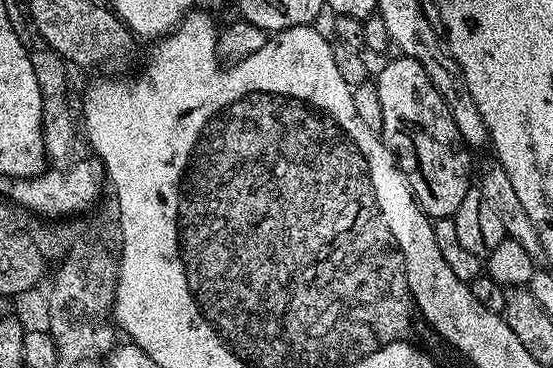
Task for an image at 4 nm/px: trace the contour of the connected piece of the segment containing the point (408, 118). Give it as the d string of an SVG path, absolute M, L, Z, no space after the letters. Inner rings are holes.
M396 56L378 74L375 74L379 104L383 104L383 128L380 135L396 158L398 166L405 174L413 195L417 197L417 205L429 215L430 219L452 218L453 213L463 204L463 196L471 189L469 182L470 147L465 145L459 136L459 128L455 128L455 120L435 84L431 84L431 76L423 72L423 64L419 60L411 60L404 56Z

